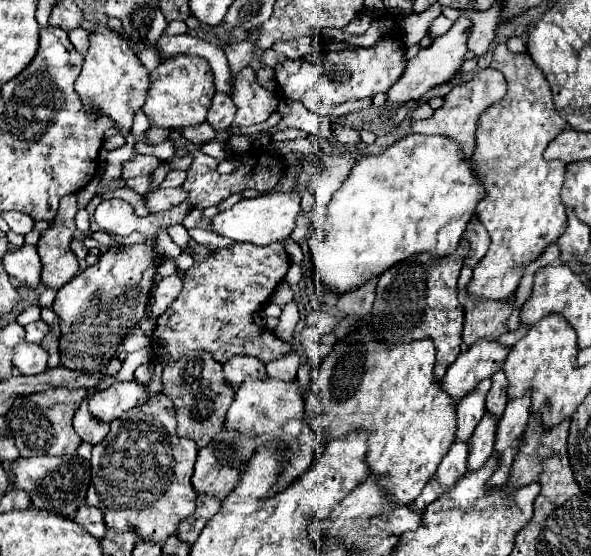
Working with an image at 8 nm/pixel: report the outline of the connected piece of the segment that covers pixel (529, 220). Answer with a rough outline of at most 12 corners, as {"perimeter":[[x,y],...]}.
{"perimeter":[[497,44],[507,94],[479,118],[475,298],[515,294],[567,224],[569,124],[527,54]]}

